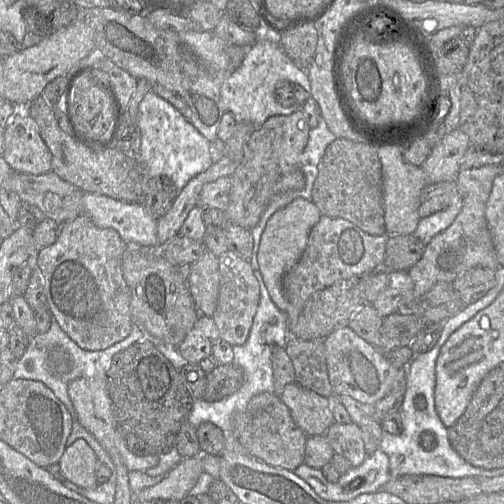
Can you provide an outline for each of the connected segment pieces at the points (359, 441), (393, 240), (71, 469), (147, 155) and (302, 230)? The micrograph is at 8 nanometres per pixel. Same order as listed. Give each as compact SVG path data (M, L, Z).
M334 422L324 434L335 453L344 456L352 467L360 466L367 454L359 425Z
M413 234L388 236L382 269L408 271L421 259L425 244Z
M77 439L67 446L60 461L62 475L75 485L82 488L96 488L98 481L95 470L100 462L94 450L83 439Z
M153 90L147 92L139 104L136 125L141 133L137 156L149 178L169 177L181 191L198 174L212 164L210 142L171 103Z
M302 197L295 198L270 217L261 236L257 255L259 269L272 301L285 313L288 301L283 290L283 277L301 258L309 233L318 223L320 216L321 212L313 201Z

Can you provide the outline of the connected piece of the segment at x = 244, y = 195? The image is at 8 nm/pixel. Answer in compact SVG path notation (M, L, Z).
M303 110L291 115L276 115L261 126L255 126L248 142L242 163L231 176L229 206L225 213L227 225L237 225L248 230L254 228L270 201L287 191L305 186L301 155L309 139L310 126Z

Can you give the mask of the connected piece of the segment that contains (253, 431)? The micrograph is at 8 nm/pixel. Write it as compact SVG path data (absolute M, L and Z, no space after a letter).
M281 400L263 410L246 409L235 413L227 434L232 434L250 455L271 466L294 471L304 462L308 436L297 426L289 408Z

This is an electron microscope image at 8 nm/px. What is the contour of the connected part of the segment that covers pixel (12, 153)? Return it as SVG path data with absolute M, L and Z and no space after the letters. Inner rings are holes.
M18 110L3 129L3 158L18 173L39 175L51 172L52 154L39 132L35 120L24 110Z

